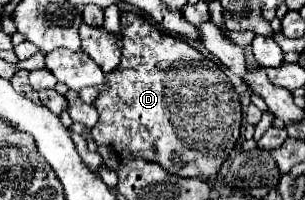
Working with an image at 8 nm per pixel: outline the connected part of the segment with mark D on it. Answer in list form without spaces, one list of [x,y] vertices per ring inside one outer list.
[[[121,19],[121,31],[123,31],[123,39],[125,39],[125,45],[123,45],[123,57],[121,57],[121,63],[115,71],[111,71],[107,75],[107,81],[109,81],[109,89],[99,93],[97,101],[95,101],[95,107],[97,111],[101,113],[97,125],[93,127],[93,139],[95,143],[101,147],[101,145],[107,145],[107,147],[113,147],[117,157],[119,159],[133,159],[133,157],[141,157],[145,161],[155,161],[159,163],[165,171],[173,173],[173,175],[181,175],[181,177],[209,177],[213,179],[219,171],[219,167],[223,165],[223,161],[227,159],[227,155],[231,153],[237,137],[239,137],[239,129],[241,129],[241,105],[239,105],[239,99],[237,99],[237,93],[229,81],[229,77],[225,75],[225,71],[211,59],[207,59],[203,53],[199,53],[195,47],[191,47],[187,41],[183,39],[175,39],[173,35],[167,35],[163,31],[159,31],[157,27],[153,27],[151,23],[123,23]]]

